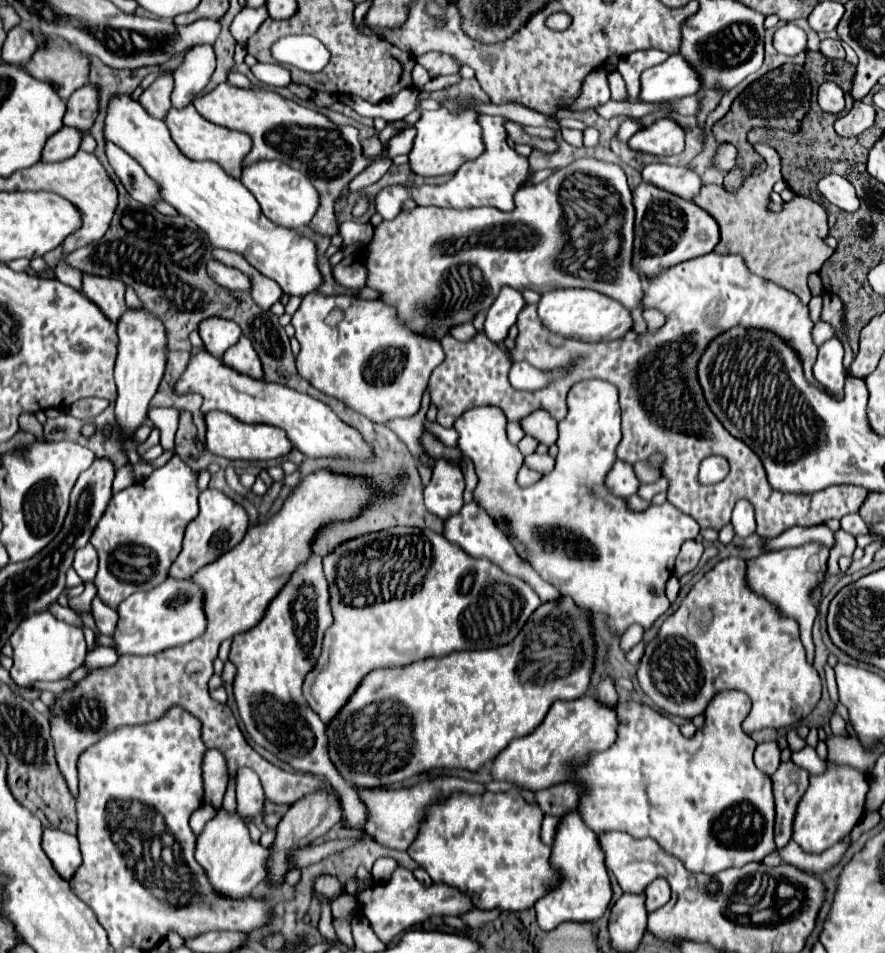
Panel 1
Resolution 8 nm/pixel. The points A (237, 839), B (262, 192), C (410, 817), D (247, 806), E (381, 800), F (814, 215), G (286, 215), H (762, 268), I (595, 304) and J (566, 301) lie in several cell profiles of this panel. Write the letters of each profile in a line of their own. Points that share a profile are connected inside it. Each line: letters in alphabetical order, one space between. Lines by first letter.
A
B G
C E
D
F H
I J

